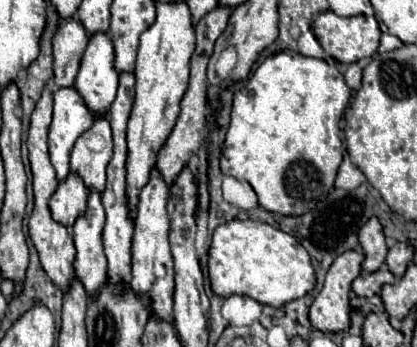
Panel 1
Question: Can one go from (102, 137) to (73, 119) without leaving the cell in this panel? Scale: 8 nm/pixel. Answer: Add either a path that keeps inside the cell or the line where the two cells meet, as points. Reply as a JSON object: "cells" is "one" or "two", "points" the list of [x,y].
{"cells":"two","points":[[69,173],[71,147],[74,147],[79,135],[82,135],[83,131],[90,130],[91,123],[94,123],[95,117]]}

